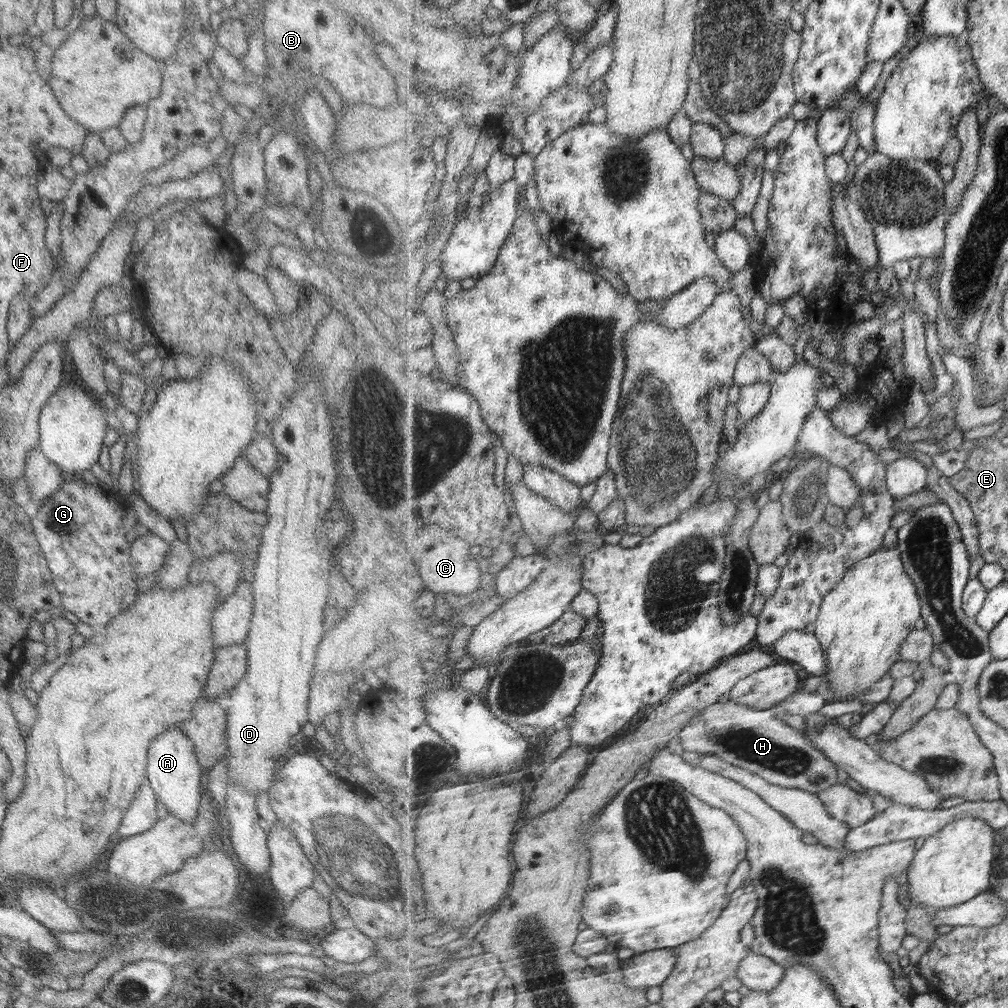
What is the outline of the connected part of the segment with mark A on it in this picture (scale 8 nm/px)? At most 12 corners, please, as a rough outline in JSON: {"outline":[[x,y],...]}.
{"outline":[[175,724],[150,741],[144,775],[156,801],[194,822],[201,767]]}

